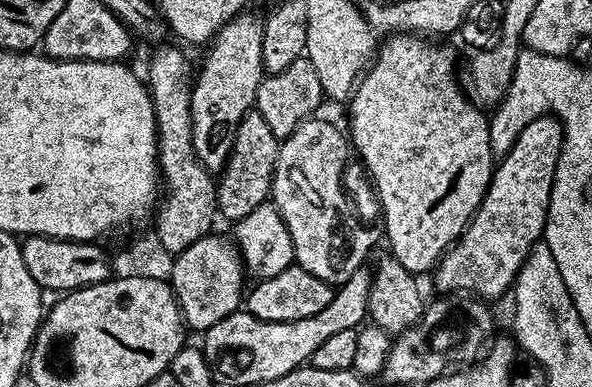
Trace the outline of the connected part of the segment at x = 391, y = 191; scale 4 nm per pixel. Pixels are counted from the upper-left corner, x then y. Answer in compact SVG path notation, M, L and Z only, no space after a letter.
M391 35L387 41L378 46L377 52L363 76L359 78L354 93L349 98L351 105L351 133L349 129L349 141L359 152L359 157L363 160L365 168L371 172L371 181L375 184L375 189L379 192L379 205L383 208L383 221L387 224L387 241L391 244L390 256L401 263L411 273L422 275L430 274L435 266L439 264L443 254L459 240L466 229L471 216L479 210L479 204L483 201L485 191L491 182L493 172L493 154L491 151L491 122L485 112L470 96L463 94L463 89L459 86L459 81L455 78L455 57L443 45L430 45L430 40L419 35Z

